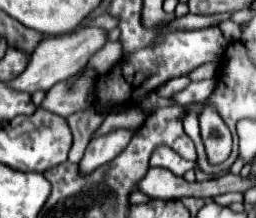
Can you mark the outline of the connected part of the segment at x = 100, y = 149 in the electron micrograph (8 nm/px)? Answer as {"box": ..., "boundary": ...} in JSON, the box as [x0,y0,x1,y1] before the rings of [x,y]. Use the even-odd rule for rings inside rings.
{"box":[79,129,135,175],"boundary":[[[115,129],[109,135],[91,141],[79,163],[79,173],[87,175],[87,173],[95,171],[97,167],[115,159],[129,145],[133,135],[135,135],[133,129]]]}

